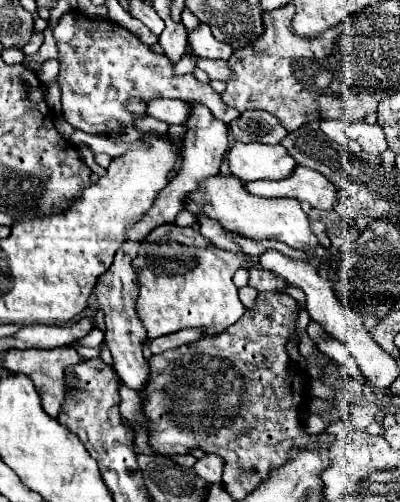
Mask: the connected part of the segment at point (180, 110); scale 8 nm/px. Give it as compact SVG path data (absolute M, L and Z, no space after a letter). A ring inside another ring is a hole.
M158 99L158 101L150 101L148 103L148 115L162 119L166 123L180 123L184 125L184 121L188 121L188 109L190 105L184 101L172 101L172 99Z

